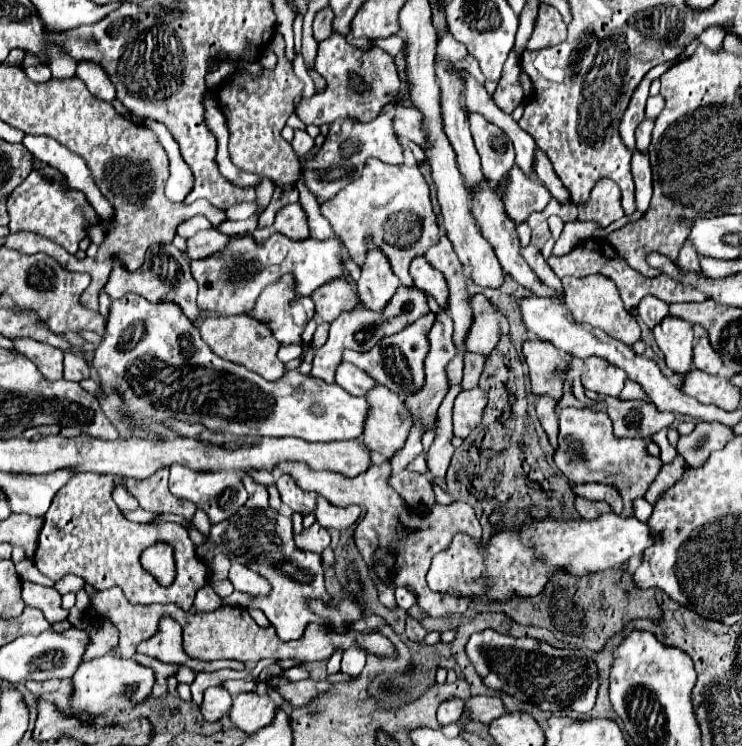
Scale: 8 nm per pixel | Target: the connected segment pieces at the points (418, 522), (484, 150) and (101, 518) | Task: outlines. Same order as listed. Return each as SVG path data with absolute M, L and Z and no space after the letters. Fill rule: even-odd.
M383 461L381 465L371 465L365 473L359 473L357 477L345 477L333 471L311 471L303 467L303 463L291 463L291 467L287 467L287 473L299 483L301 489L315 491L339 507L359 505L363 509L363 519L359 519L355 527L355 545L367 563L369 577L379 593L379 601L387 609L397 609L397 601L395 601L397 587L413 587L413 591L417 593L417 605L429 617L445 617L455 613L463 615L471 605L473 597L459 597L451 593L431 591L427 587L425 575L429 571L435 553L445 551L451 545L453 535L467 533L475 543L481 541L481 525L475 517L473 507L463 501L455 501L451 505L435 503L427 513L411 511L411 507L403 501L403 497L399 497L387 485L389 471L391 471L389 461ZM379 563L387 569L389 583L381 581L379 575L375 573L375 567Z
M471 113L471 133L475 139L475 147L481 155L481 167L483 175L497 183L509 169L513 167L513 145L511 139L493 123L485 121L479 113Z
M77 473L67 485L57 491L49 511L45 513L45 523L33 557L37 569L53 581L59 581L63 575L73 573L87 579L87 583L91 583L95 589L121 587L123 595L133 605L177 603L183 611L189 611L193 607L195 593L209 583L207 565L197 557L195 545L191 543L185 527L167 521L155 525L133 523L125 519L125 515L113 501L113 489L119 483L123 483L123 477L117 475ZM157 541L167 543L175 549L177 577L167 587L163 587L139 563L141 551Z

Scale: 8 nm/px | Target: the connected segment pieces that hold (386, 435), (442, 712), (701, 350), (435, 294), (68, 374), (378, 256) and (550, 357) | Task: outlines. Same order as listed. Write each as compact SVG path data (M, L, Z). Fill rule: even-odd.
M383 385L369 389L365 399L369 403L369 411L361 443L367 445L369 451L377 451L389 459L399 447L403 447L411 427L411 415L407 415L407 409L403 407L403 397Z
M451 697L451 699L445 699L441 705L439 705L439 715L437 715L437 721L439 725L447 725L447 723L455 723L461 719L461 713L463 713L463 701L459 697Z
M701 337L693 345L693 365L701 371L707 371L709 375L717 375L723 367L721 357L715 353L715 349L709 343L709 337Z
M421 255L413 257L413 261L409 265L409 273L419 289L427 291L439 305L445 305L445 299L449 295L447 281L443 275L439 275L439 271L435 267L431 267L431 263L427 263L425 257L421 257Z
M65 351L65 361L63 361L63 377L67 381L81 381L85 377L89 377L91 371L89 371L89 365L87 361L83 359L81 353L71 353L71 351Z
M365 239L367 253L365 263L361 265L361 277L357 281L357 291L365 307L379 311L387 299L395 293L395 287L401 285L399 277L393 273L389 259L383 255L383 251L373 245L373 241Z
M527 339L523 341L523 357L529 365L531 391L561 399L563 379L555 375L555 369L565 369L565 355L543 339Z

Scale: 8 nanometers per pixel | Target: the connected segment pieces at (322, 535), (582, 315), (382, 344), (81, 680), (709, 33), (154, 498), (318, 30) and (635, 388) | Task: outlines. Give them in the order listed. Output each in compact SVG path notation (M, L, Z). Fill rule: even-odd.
M313 523L309 529L303 529L293 539L295 539L295 545L299 549L313 551L313 553L321 553L325 547L329 547L329 541L331 541L327 529L319 527L319 523Z
M589 275L589 277L565 277L563 279L563 289L565 289L565 305L571 311L571 315L577 319L577 323L585 323L597 329L603 329L609 337L625 343L631 347L641 339L641 329L637 325L637 319L627 313L623 307L623 301L619 297L617 285L603 277L603 275Z
M429 311L413 325L405 327L403 331L389 335L389 337L383 337L373 349L369 349L365 353L345 349L343 361L351 361L353 365L357 365L359 369L369 373L377 383L385 383L389 389L401 389L401 393L405 391L407 395L413 395L413 393L421 391L425 385L423 361L429 353L429 331L431 331L433 323L435 323L435 313Z
M103 655L103 657L95 657L91 661L83 661L75 675L71 677L71 709L75 713L85 713L91 719L103 717L107 715L107 711L111 711L115 707L115 711L127 711L131 707L135 707L137 703L145 701L155 685L155 677L153 671L139 665L133 659L121 659L115 655Z
M713 27L713 29L707 29L701 37L699 37L699 45L705 45L707 49L715 49L719 51L723 47L723 37L725 37L725 31L721 27Z
M159 469L153 477L143 481L125 479L125 487L145 511L175 513L175 515L183 515L185 519L191 519L197 507L191 501L175 499L167 489L167 477L169 477L169 469Z
M329 6L319 11L313 22L314 37L320 42L332 34L334 13Z
M630 379L626 380L625 387L623 387L623 391L621 391L619 399L625 399L625 401L631 401L631 399L639 399L639 401L651 403L651 401L649 401L649 397L647 397L647 393L643 391L643 387L641 387L639 383L635 383L635 381L631 381Z

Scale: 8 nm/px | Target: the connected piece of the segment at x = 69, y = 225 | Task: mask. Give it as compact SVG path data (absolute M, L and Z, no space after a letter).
M31 171L29 177L15 187L15 191L7 199L7 211L9 211L9 229L11 231L33 231L41 237L47 237L61 247L65 247L69 253L75 253L79 249L79 241L87 235L87 231L99 223L97 211L87 201L85 195L77 190L67 188L59 181L45 179L39 171Z

